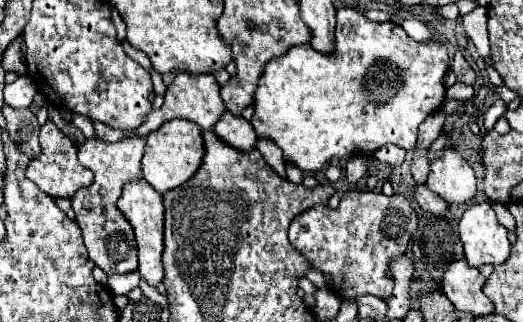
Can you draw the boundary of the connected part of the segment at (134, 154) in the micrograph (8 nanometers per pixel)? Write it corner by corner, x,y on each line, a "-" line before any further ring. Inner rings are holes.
93,137
79,147
77,159
83,167
93,171
95,179
87,189
79,189
79,193
75,193
71,203
75,211
75,221
83,231
83,241
89,251
89,257
107,275
137,271
137,245
133,229
121,215
121,211
115,207
115,203
121,195
121,187
125,181
141,179
143,151
145,151
145,139
139,137
121,139
117,143
103,143
101,139

